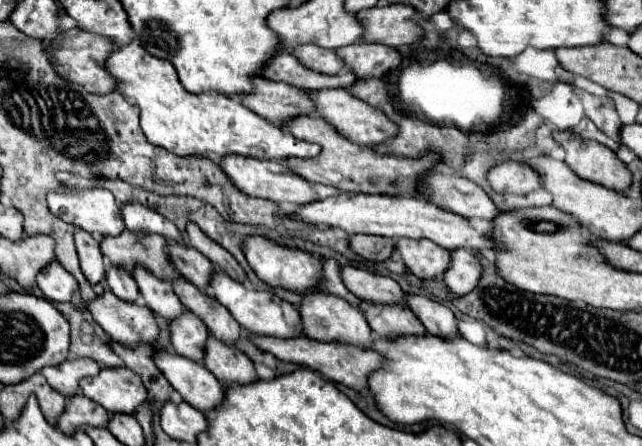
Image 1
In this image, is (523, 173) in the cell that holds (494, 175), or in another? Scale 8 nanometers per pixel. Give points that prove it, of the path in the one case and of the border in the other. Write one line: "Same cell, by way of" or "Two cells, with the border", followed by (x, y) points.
Same cell, by way of (508, 174)

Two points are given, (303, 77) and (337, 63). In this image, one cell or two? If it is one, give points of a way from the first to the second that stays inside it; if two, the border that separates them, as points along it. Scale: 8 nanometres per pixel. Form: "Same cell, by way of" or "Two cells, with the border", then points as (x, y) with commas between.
Two cells, with the border (291, 50), (303, 66), (315, 70), (315, 72), (337, 75), (347, 70)

